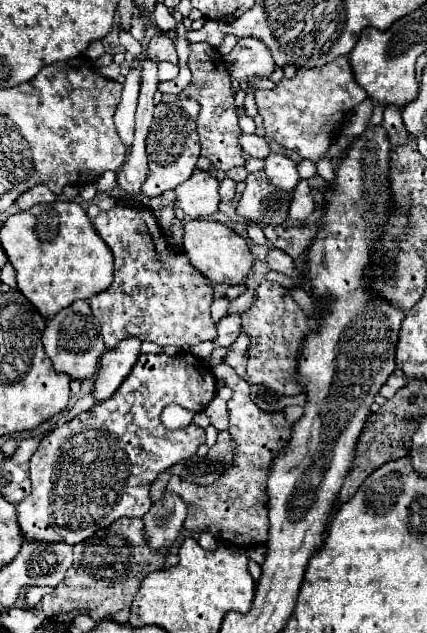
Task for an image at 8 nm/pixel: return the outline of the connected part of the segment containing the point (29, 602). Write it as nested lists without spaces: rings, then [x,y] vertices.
[[[31,586],[27,589],[26,592],[26,608],[34,608],[41,601],[41,599],[47,595],[52,594],[54,592],[54,588],[50,586]]]

